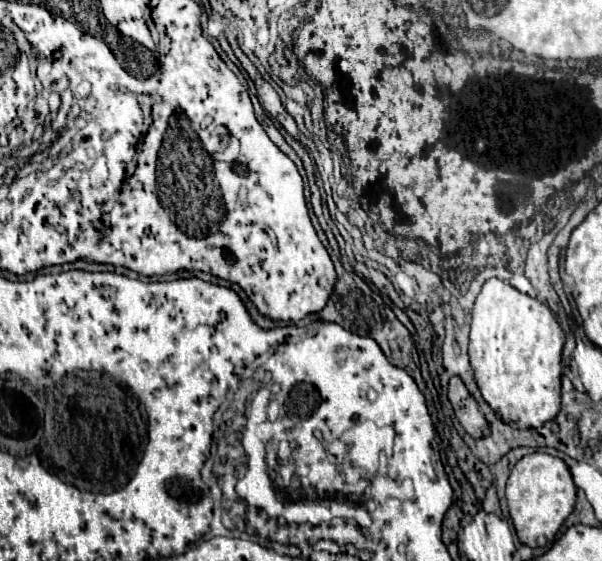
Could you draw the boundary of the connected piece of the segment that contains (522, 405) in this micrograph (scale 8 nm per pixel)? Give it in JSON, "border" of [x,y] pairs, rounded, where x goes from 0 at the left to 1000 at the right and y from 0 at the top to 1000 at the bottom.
{"border":[[[816,496],[802,506],[782,570],[779,638],[806,717],[836,752],[895,763],[919,749],[932,724],[932,627],[939,595],[915,553],[849,506]]]}

